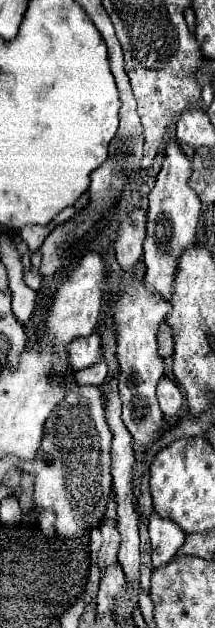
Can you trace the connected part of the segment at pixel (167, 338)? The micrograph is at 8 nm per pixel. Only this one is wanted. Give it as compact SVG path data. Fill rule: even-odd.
M162 323L162 327L160 327L158 345L160 345L160 355L162 355L164 359L168 359L168 357L174 353L174 335L172 335L170 325L166 325L166 323Z

